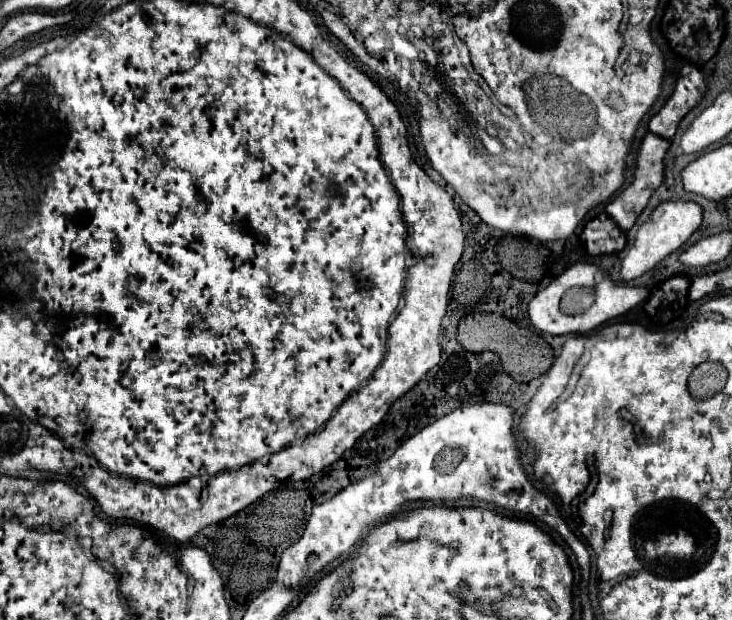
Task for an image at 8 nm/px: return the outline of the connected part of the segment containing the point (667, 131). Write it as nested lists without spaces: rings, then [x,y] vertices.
[[[686,63],[680,71],[672,97],[650,119],[650,125],[648,125],[650,131],[658,133],[664,139],[672,139],[678,129],[678,123],[684,119],[684,115],[690,109],[694,109],[702,101],[706,91],[708,91],[708,83],[706,83],[704,73],[696,65]]]

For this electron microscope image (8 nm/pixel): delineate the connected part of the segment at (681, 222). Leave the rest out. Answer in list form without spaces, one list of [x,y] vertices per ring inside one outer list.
[[[680,199],[680,201],[660,203],[652,211],[648,221],[644,221],[644,225],[638,229],[636,241],[622,263],[622,273],[620,273],[622,279],[624,281],[636,279],[636,277],[644,275],[646,271],[650,271],[652,267],[656,267],[664,257],[668,257],[670,253],[680,249],[690,239],[690,235],[700,227],[700,223],[702,223],[702,207],[696,201]]]

